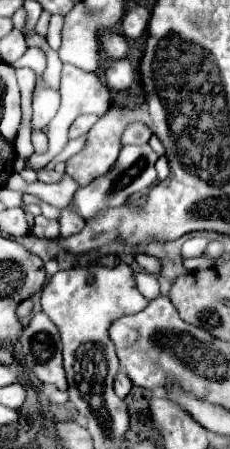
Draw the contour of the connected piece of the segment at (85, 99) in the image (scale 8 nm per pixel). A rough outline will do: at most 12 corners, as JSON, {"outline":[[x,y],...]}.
{"outline":[[62,61],[61,109],[49,123],[50,148],[30,169],[47,165],[83,113],[111,109],[109,87],[95,71]]}

